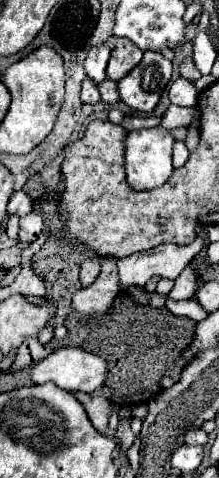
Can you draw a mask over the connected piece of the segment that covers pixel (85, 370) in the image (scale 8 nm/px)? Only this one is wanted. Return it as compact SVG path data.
M67 347L51 351L45 359L37 361L29 369L29 377L35 385L55 383L65 391L91 393L103 385L107 369L103 359L91 355L79 347Z

